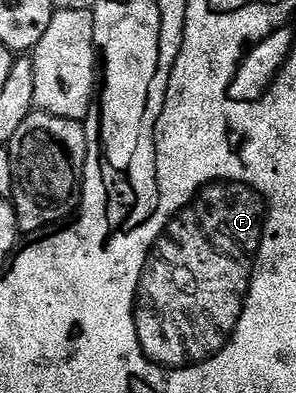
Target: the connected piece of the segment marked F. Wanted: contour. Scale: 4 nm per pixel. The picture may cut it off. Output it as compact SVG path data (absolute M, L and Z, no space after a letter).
M238 177L202 181L170 217L162 217L154 241L146 245L146 257L142 257L142 269L138 269L138 281L134 281L134 297L130 297L134 341L138 341L138 353L142 353L142 361L150 369L158 369L158 373L190 373L190 369L202 369L202 365L218 361L234 345L234 337L242 329L242 317L246 317L244 309L250 309L250 297L254 297L266 229L270 229L270 197L258 185L238 181Z

